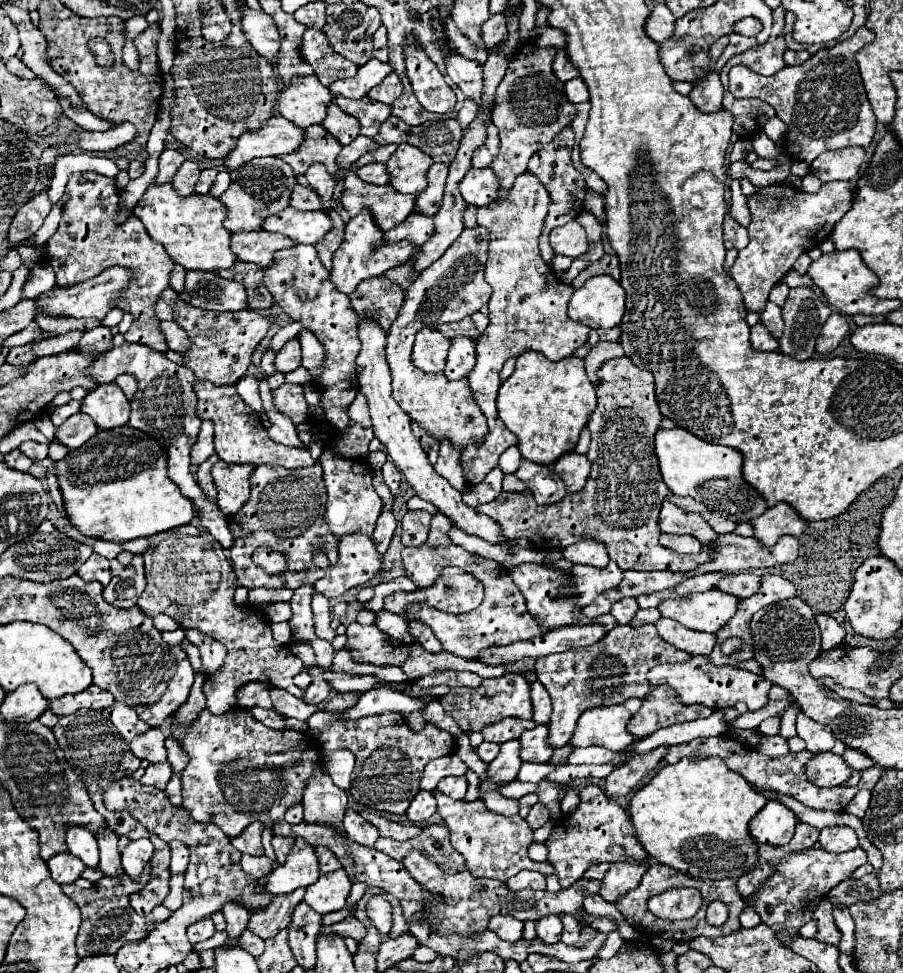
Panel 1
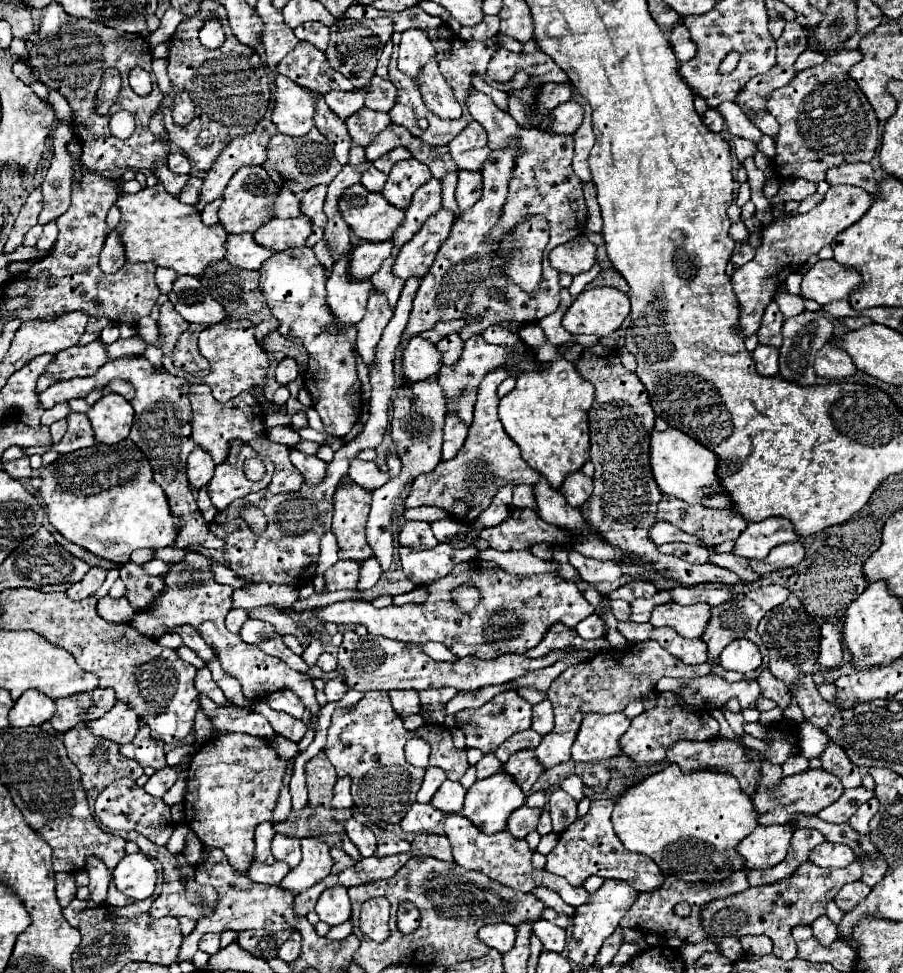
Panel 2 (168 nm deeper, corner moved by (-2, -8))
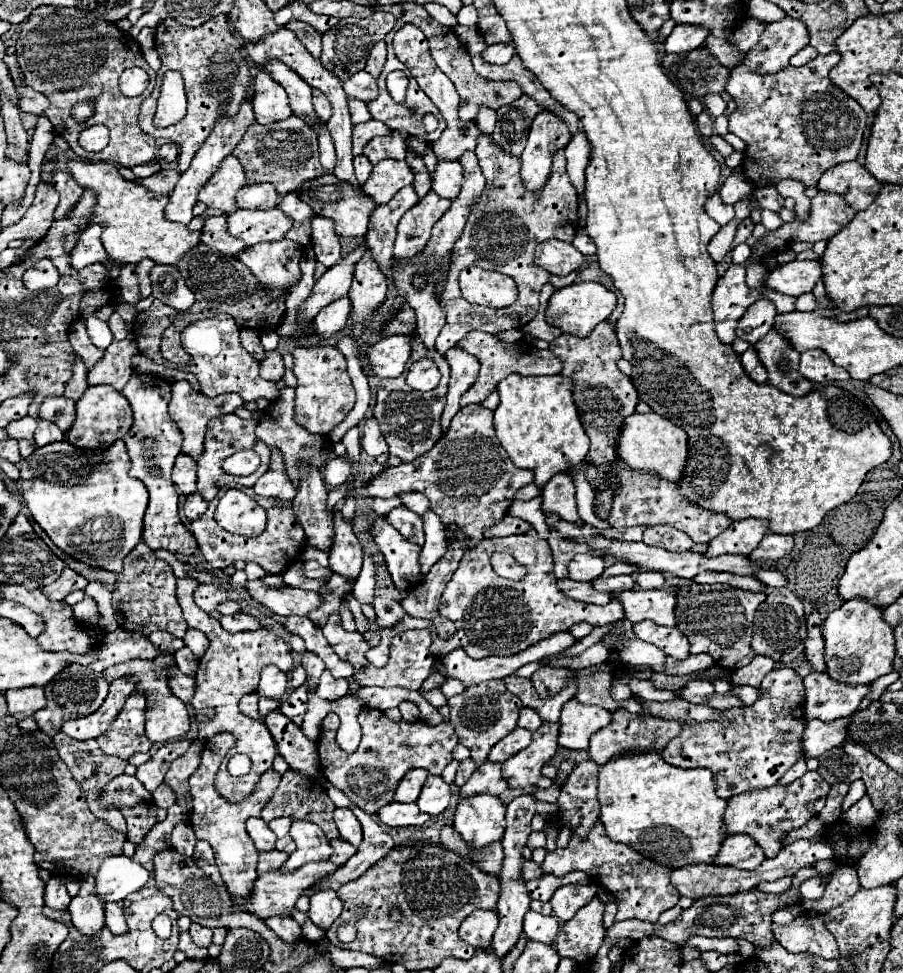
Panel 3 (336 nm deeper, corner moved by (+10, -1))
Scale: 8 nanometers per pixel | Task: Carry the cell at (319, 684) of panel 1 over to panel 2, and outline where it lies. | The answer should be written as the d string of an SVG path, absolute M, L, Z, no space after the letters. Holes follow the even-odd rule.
M337 675L335 679L325 683L325 695L329 701L341 701L347 691L349 691L349 687L345 687L345 681L341 679L341 675Z

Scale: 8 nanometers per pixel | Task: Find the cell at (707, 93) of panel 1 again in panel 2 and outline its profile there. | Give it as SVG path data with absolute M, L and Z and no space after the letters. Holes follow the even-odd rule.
M709 109L709 111L703 115L703 123L705 123L713 133L721 133L721 131L723 131L723 125L725 125L725 121L723 121L723 117L721 117L721 113L719 113L717 109Z

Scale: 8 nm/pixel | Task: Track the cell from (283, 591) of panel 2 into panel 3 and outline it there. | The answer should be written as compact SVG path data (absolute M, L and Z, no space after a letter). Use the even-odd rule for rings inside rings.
M201 584L197 588L197 594L195 594L195 602L201 610L205 612L215 612L217 606L221 602L225 602L229 596L229 592L223 588L223 586L215 586L215 584Z

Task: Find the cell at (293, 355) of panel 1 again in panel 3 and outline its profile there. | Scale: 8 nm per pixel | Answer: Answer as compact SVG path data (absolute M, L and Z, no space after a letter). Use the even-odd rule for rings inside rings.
M269 352L267 358L261 362L261 378L265 380L281 380L285 374L285 366L283 366L283 358L277 352Z

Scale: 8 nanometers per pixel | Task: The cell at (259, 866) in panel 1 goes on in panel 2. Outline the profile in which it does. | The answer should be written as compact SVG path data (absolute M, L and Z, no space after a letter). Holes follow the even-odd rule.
M275 861L273 865L265 863L253 863L249 869L249 877L255 883L265 883L265 885L279 885L281 879L291 871L291 867L285 861Z

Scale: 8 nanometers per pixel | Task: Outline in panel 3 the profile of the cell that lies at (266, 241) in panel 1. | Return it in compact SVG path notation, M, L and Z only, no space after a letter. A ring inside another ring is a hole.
M211 216L205 220L205 226L201 230L201 242L227 256L237 256L247 248L241 238L235 238L227 232L225 216Z

